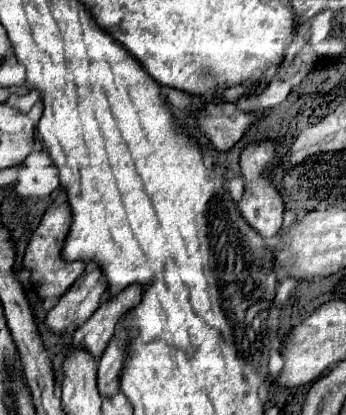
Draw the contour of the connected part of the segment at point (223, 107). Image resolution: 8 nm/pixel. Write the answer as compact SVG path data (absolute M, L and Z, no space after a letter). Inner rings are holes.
M234 102L208 104L200 114L200 130L210 138L216 150L230 150L248 130L256 114L242 112Z

